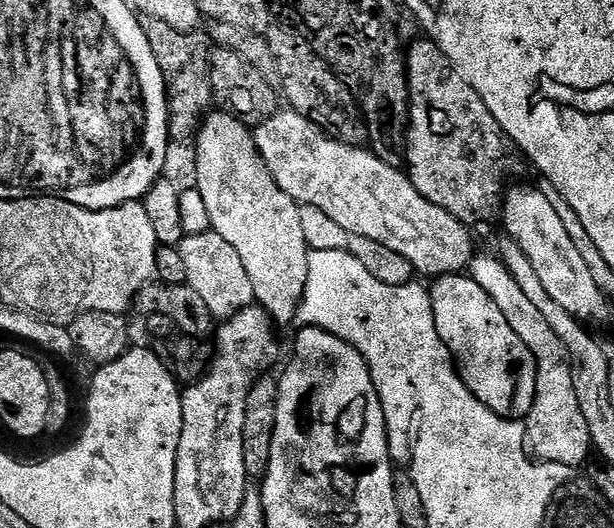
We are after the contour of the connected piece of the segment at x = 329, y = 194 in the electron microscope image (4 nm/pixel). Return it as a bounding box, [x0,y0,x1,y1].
[255,108,475,280]

